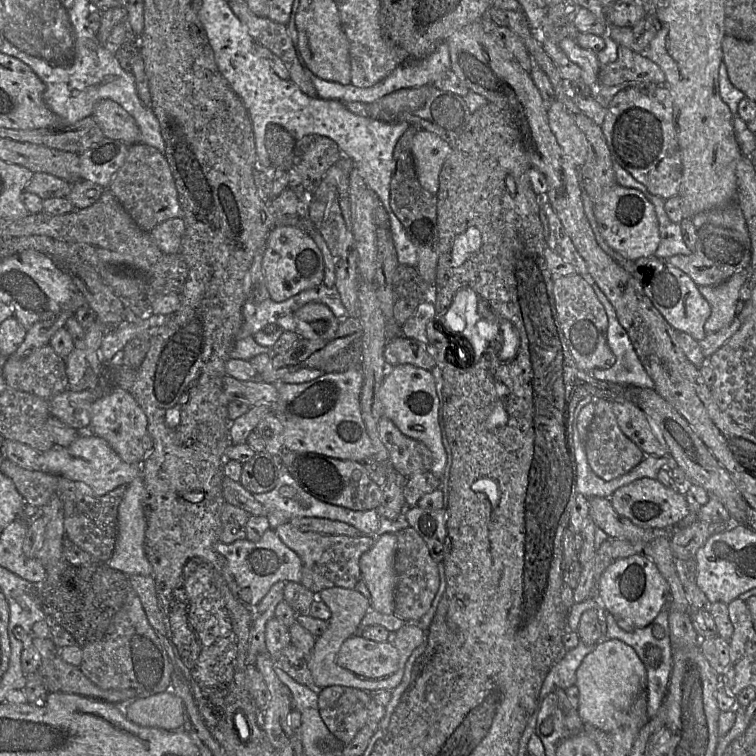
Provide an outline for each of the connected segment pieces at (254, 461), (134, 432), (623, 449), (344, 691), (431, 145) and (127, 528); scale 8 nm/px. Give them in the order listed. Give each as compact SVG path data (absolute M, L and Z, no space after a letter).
M267 452L256 453L243 464L240 484L251 494L270 492L277 485L280 470L280 456Z
M113 389L108 394L98 398L92 406L89 430L77 431L79 431L80 436L94 434L103 438L120 458L129 464L142 466L153 446L146 414L136 399L122 389Z
M602 398L595 399L595 411L588 428L585 451L589 467L605 481L611 481L629 473L646 456L620 429L612 402Z
M340 685L317 691L320 715L343 745L350 743L363 727L384 718L385 707L377 704L367 691Z
M419 129L412 141L412 155L420 185L436 195L439 190L439 174L451 153L451 146L438 135Z
M143 475L135 478L127 485L126 492L118 508L117 538L114 552L107 565L127 576L142 575L152 576L152 566L146 557L144 550L145 532L147 521L144 513L145 486Z

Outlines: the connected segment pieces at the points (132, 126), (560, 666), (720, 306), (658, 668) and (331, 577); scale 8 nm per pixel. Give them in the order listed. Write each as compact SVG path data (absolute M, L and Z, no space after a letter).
M101 100L95 105L92 116L105 137L127 145L140 142L141 133L135 119L115 101Z
M580 642L577 647L568 650L565 656L548 673L541 690L540 700L558 688L567 689L574 686L576 671L585 658L584 656L594 650L594 646Z
M749 269L736 272L729 279L715 286L698 286L706 299L711 314L704 325L706 334L711 334L731 324L736 316L736 303L740 299L742 285L748 279Z
M590 597L581 603L573 604L567 613L566 619L568 629L571 632L577 633L582 614L586 612L586 610L590 609L599 610L602 634L606 635L605 638L600 641L606 639L617 639L623 641L636 651L639 658L644 663L647 675L646 695L648 700L648 714L650 718L653 717L658 712L661 705L665 702L673 667L668 609L663 609L650 626L646 628L636 628L633 632L626 632L619 627L613 615L603 607L598 598Z
M289 522L277 526L275 532L282 542L299 556L302 563L301 583L316 594L331 587L354 589L361 578L360 558L373 546L375 541L375 536L369 535L349 537L303 532Z

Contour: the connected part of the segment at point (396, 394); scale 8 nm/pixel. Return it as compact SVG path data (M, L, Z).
M413 365L387 367L387 373L379 388L381 413L390 419L402 434L425 444L433 455L431 471L440 480L450 454L449 444L439 424L441 400L435 388L432 373Z

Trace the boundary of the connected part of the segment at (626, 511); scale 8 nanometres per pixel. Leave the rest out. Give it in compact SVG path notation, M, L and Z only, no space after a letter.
M641 478L622 486L610 497L610 502L620 516L639 527L654 530L673 529L690 512L686 496L665 487L658 479Z

